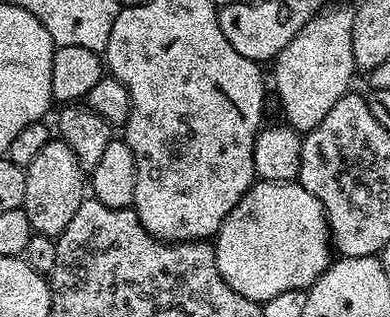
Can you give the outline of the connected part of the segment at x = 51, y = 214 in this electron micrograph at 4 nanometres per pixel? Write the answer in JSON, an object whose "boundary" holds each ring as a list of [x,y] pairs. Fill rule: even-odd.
{"boundary":[[[52,138],[32,158],[32,162],[25,165],[28,178],[28,190],[24,193],[23,210],[28,214],[28,222],[39,236],[56,238],[72,222],[72,214],[80,210],[84,199],[84,173],[78,167],[72,150],[60,138]]]}

